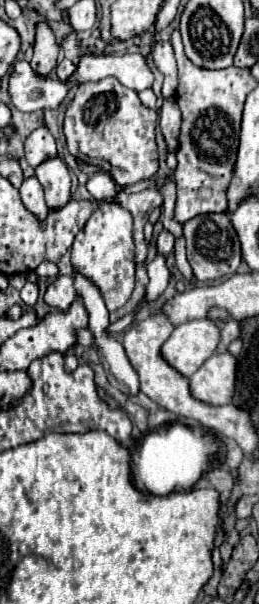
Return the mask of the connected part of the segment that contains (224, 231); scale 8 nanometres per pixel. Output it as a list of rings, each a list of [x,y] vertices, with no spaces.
[[[209,213],[205,219],[197,215],[183,223],[183,235],[187,239],[187,261],[197,277],[197,281],[213,281],[225,275],[233,275],[241,263],[241,247],[237,233],[229,221],[227,213]]]

